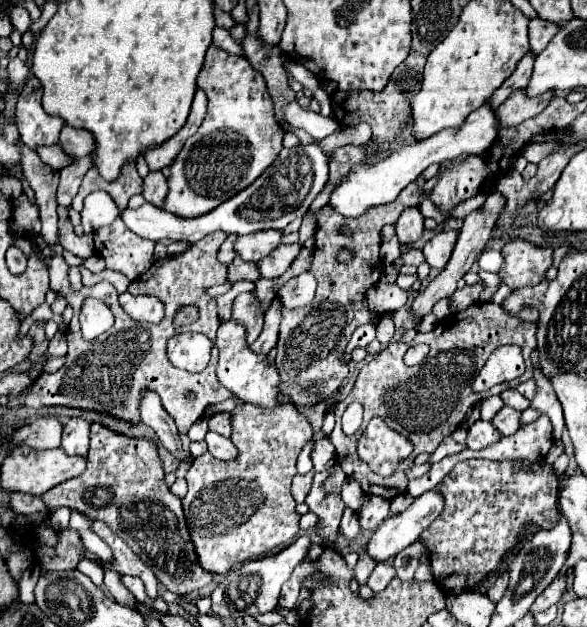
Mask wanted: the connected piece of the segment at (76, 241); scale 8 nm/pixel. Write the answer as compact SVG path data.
M57 207L57 213L59 213L59 241L61 245L79 255L83 261L89 259L93 253L95 253L95 245L93 245L93 239L87 239L87 237L77 237L73 233L73 225L67 221L67 211L63 207Z

